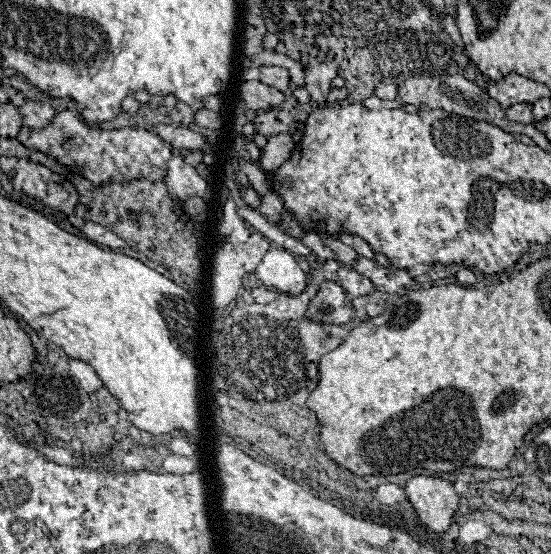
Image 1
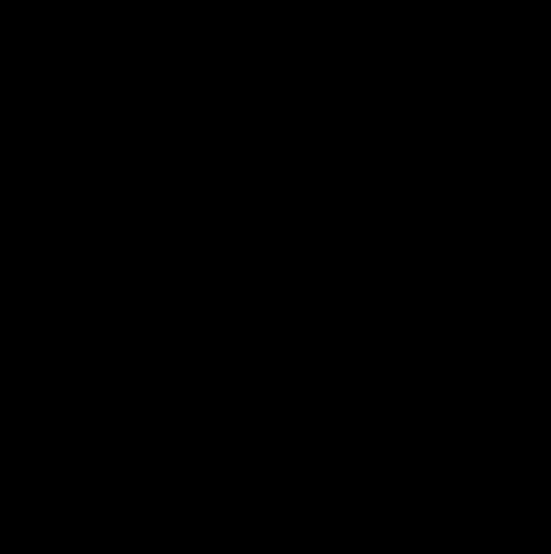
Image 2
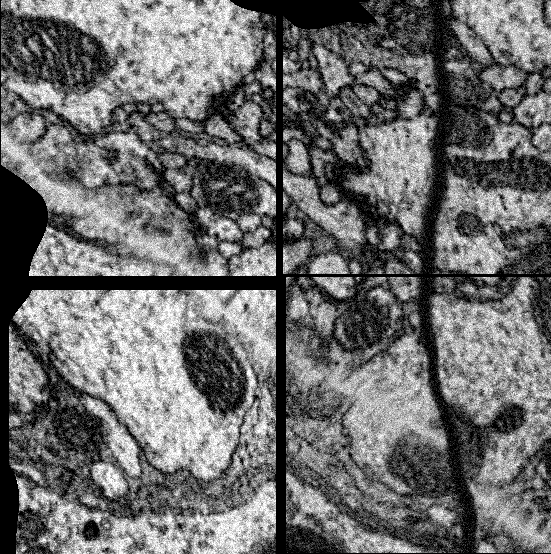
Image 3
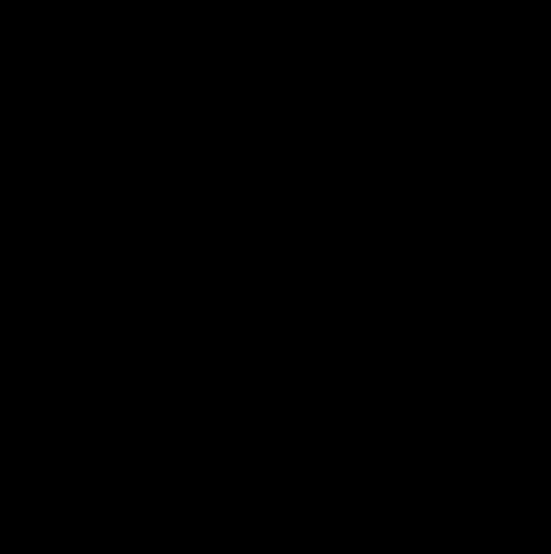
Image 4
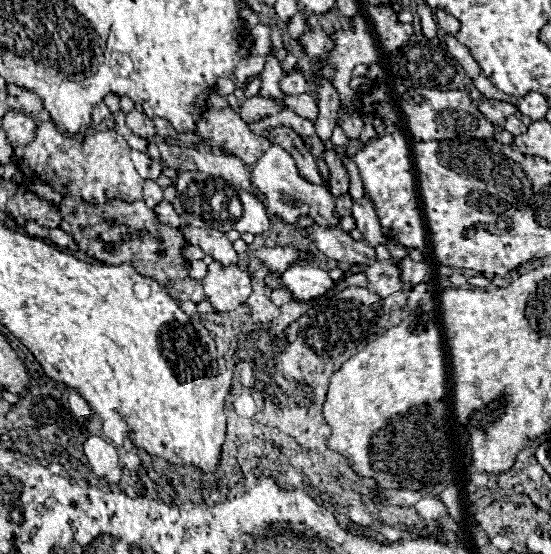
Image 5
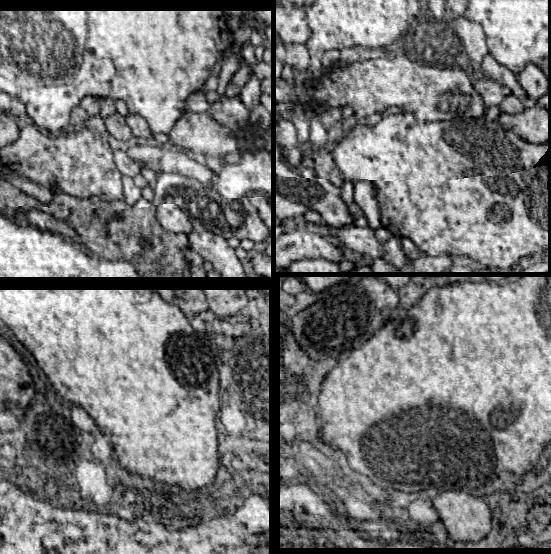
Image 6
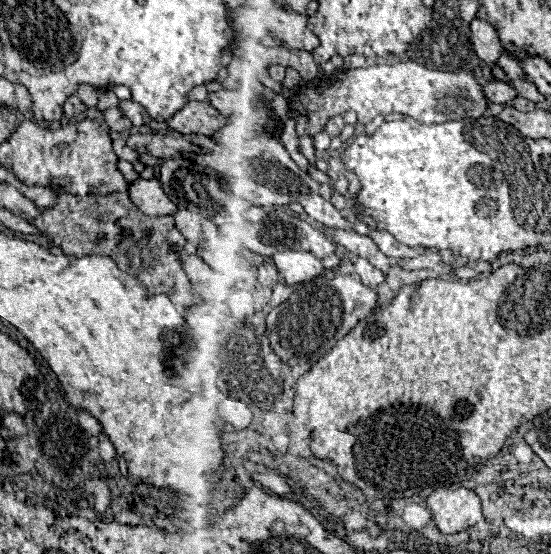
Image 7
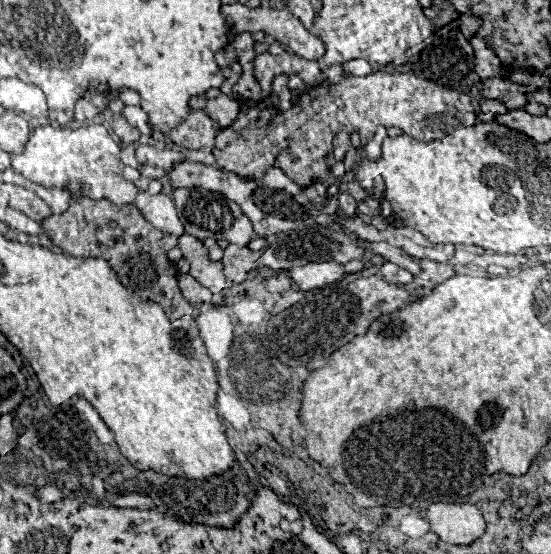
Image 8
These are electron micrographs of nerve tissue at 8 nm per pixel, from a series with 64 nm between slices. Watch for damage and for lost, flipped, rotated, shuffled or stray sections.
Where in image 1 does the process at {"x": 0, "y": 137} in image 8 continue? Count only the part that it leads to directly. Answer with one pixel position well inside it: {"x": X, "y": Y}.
{"x": 37, "y": 116}

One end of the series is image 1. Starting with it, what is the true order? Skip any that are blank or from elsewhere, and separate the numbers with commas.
1, 3, 5, 6, 7, 8

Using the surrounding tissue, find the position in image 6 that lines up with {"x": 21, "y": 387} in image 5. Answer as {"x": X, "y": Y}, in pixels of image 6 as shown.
{"x": 23, "y": 397}

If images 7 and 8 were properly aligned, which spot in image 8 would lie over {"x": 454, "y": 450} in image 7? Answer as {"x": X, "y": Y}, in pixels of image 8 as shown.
{"x": 480, "y": 459}

